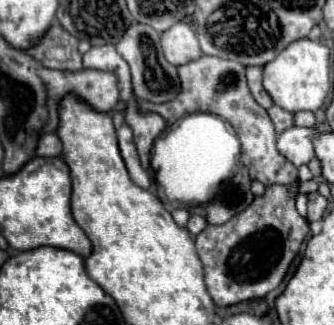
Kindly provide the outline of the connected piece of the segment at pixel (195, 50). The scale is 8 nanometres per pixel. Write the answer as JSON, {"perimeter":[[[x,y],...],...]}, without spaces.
{"perimeter":[[[177,22],[169,30],[165,30],[161,34],[161,46],[163,46],[165,58],[173,66],[187,64],[201,56],[197,34],[195,34],[193,26],[187,22]]]}

